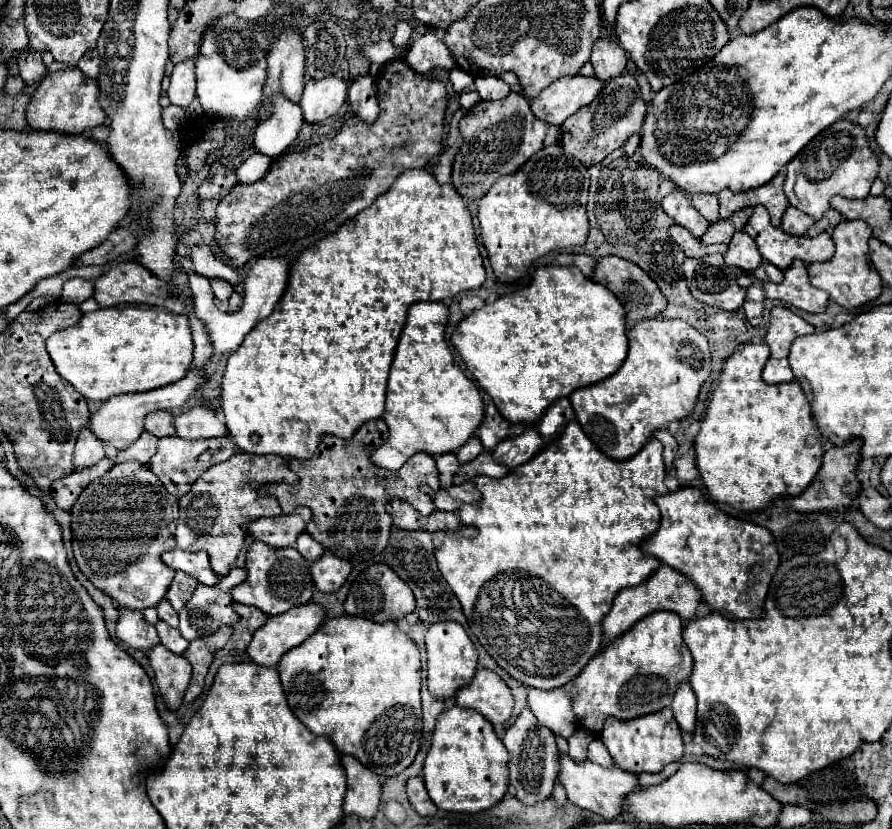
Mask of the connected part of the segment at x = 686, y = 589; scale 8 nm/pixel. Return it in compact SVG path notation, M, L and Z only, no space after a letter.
M661 565L643 583L639 583L635 587L625 587L625 589L621 589L615 595L609 613L601 621L601 627L603 627L603 647L609 645L613 639L617 639L621 633L625 633L629 627L633 627L639 619L643 619L645 615L649 615L653 611L667 609L667 611L673 611L673 613L681 615L683 619L691 619L695 609L697 609L697 605L701 603L701 593L697 593L697 591L699 589L689 579L685 583L685 577L679 571L669 569L667 565Z

